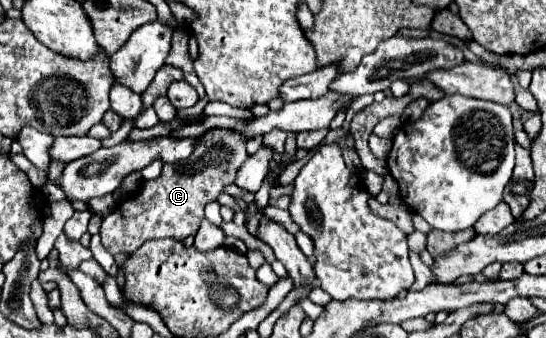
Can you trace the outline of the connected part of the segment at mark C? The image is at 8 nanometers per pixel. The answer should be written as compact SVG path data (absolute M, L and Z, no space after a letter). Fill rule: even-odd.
M209 129L195 151L179 161L163 165L163 171L153 181L143 181L141 187L131 195L119 201L115 211L111 211L101 223L101 243L111 255L133 253L147 239L171 237L183 241L189 235L199 231L201 221L205 219L205 205L217 201L223 193L223 187L235 183L237 169L249 159L247 143L235 135L231 129Z

